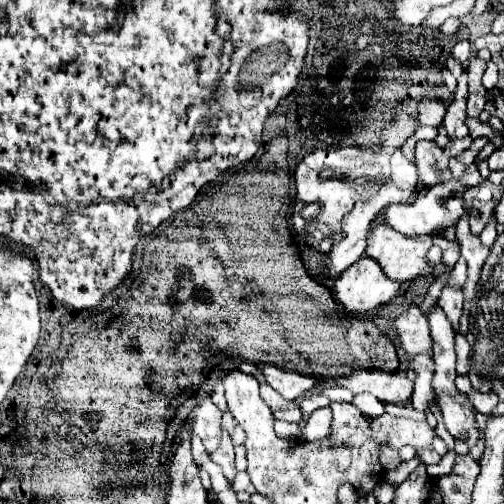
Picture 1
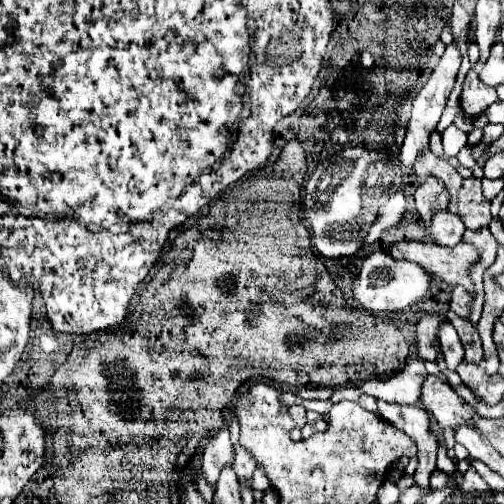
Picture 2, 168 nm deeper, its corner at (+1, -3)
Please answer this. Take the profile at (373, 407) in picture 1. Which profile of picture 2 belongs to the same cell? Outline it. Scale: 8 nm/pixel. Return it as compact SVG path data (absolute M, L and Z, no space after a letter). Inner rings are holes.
M378 401L380 415L392 423L396 429L410 435L410 439L418 447L418 469L414 473L416 485L424 491L430 489L428 479L432 471L436 469L436 455L440 449L438 429L436 421L430 417L430 413L416 405L394 405L386 401Z

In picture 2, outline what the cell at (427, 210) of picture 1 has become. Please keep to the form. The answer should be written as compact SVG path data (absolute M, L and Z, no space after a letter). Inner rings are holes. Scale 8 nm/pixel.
M438 211L432 219L432 227L430 227L430 237L438 243L438 245L456 245L462 241L466 227L462 223L462 219L458 215L452 215L448 211Z

